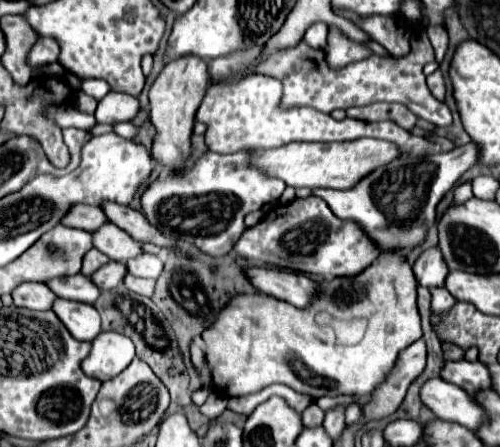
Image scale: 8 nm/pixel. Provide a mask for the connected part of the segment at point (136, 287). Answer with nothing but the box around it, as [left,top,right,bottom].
[123,274,155,296]

